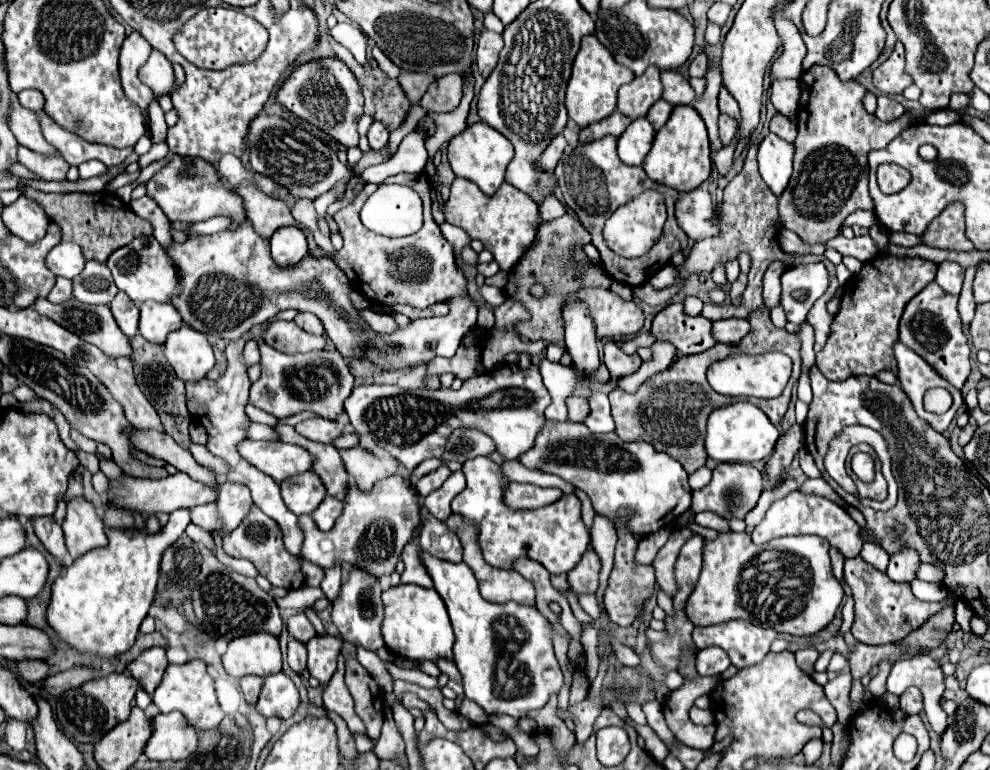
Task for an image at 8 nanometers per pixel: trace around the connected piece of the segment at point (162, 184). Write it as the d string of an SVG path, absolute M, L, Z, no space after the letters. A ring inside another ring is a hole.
M176 156L166 168L162 168L146 182L146 196L150 196L162 208L170 222L194 224L214 216L230 216L234 220L230 230L234 230L242 220L246 220L240 196L236 196L232 188L228 188L218 176L216 168L202 158Z

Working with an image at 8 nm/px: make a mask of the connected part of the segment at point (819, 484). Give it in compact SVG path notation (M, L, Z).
M808 478L799 490L806 494L824 496L824 498L836 502L838 506L846 506L846 508L848 508L848 504L846 504L846 502L832 490L832 488L830 488L830 484L828 484L824 478Z

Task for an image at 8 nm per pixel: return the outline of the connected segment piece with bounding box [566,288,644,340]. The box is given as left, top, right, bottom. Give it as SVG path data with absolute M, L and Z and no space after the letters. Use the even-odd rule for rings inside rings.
M582 288L576 294L570 294L566 304L576 298L584 300L590 306L598 336L608 336L612 340L628 340L642 330L644 314L638 304L622 300L610 290Z

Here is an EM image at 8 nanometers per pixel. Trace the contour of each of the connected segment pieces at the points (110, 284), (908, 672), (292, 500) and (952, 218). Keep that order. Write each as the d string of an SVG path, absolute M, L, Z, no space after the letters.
M88 260L84 270L72 278L72 296L86 304L110 304L118 288L106 264Z
M920 654L912 660L902 660L900 664L892 666L886 681L886 690L890 694L900 696L910 686L920 688L924 698L924 712L932 724L932 730L942 736L948 728L946 712L938 704L944 692L944 678L946 676L940 664L932 656Z
M304 472L300 476L288 478L280 484L280 488L286 508L296 516L312 514L326 496L324 484L320 484L320 478L314 472Z
M952 202L942 210L942 214L932 220L928 230L922 236L926 246L948 248L948 250L974 250L972 242L964 236L964 206Z

